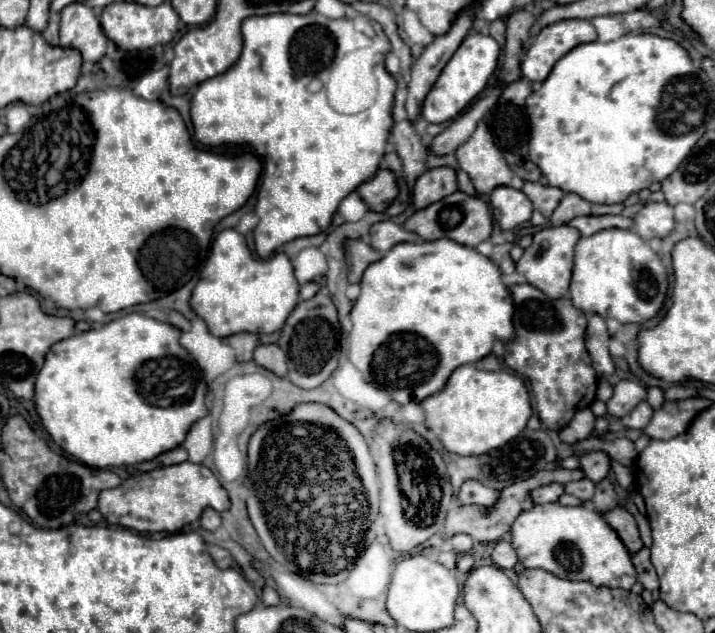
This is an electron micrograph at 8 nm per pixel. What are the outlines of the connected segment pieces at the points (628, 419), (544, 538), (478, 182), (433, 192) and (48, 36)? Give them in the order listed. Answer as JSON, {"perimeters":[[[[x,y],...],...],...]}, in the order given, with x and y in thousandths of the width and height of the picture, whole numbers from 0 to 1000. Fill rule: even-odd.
{"perimeters":[[[[898,633],[898,637],[890,640],[890,646],[884,652],[870,659],[870,671],[884,675],[884,678],[901,678],[906,671],[912,652],[915,652],[915,646],[903,633]]],[[[780,795],[747,798],[716,829],[716,864],[733,896],[761,899],[797,918],[825,918],[831,924],[881,930],[890,921],[890,899],[881,874],[862,839],[839,810],[817,801],[786,801]]],[[[671,191],[660,216],[638,235],[638,251],[643,267],[657,276],[669,308],[683,308],[699,292],[730,295],[730,283],[716,273],[699,245],[680,191]]],[[[610,264],[585,280],[576,305],[576,324],[582,330],[593,330],[635,302],[641,302],[638,270],[629,264]]],[[[73,21],[70,24],[70,36],[62,46],[62,52],[59,52],[59,58],[64,62],[67,71],[81,71],[81,30],[84,30],[84,24],[81,21]]]]}

